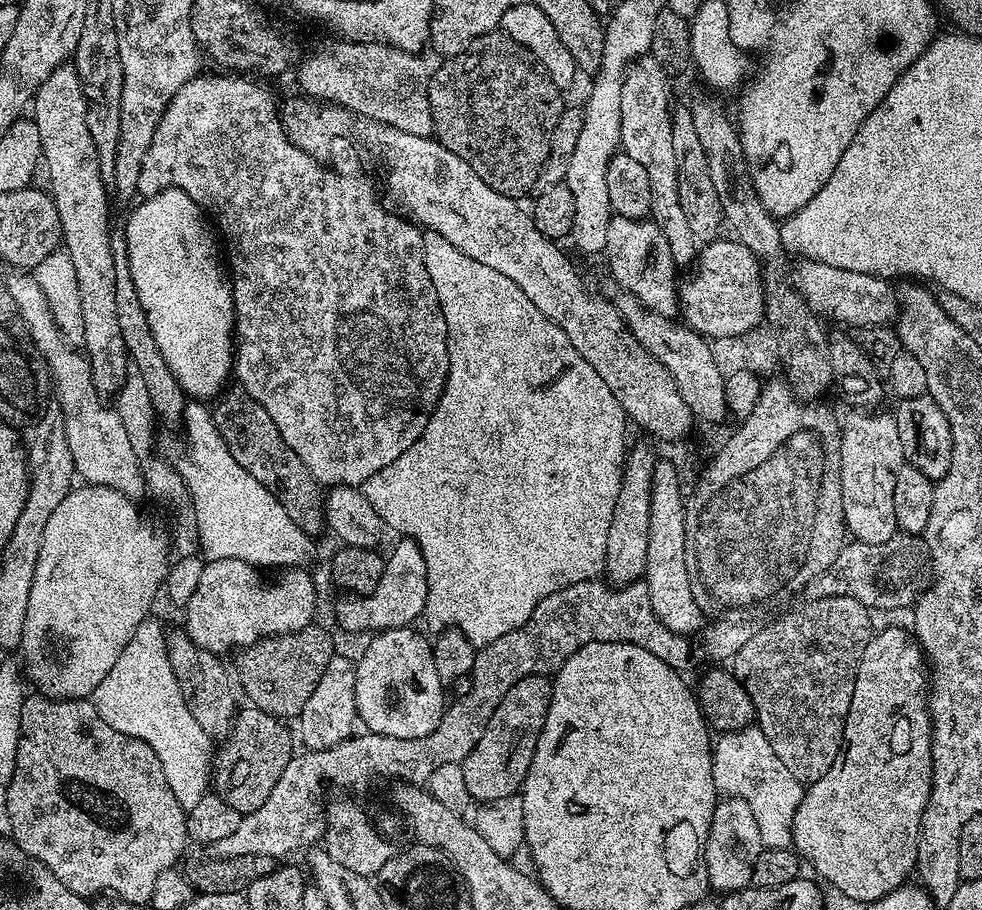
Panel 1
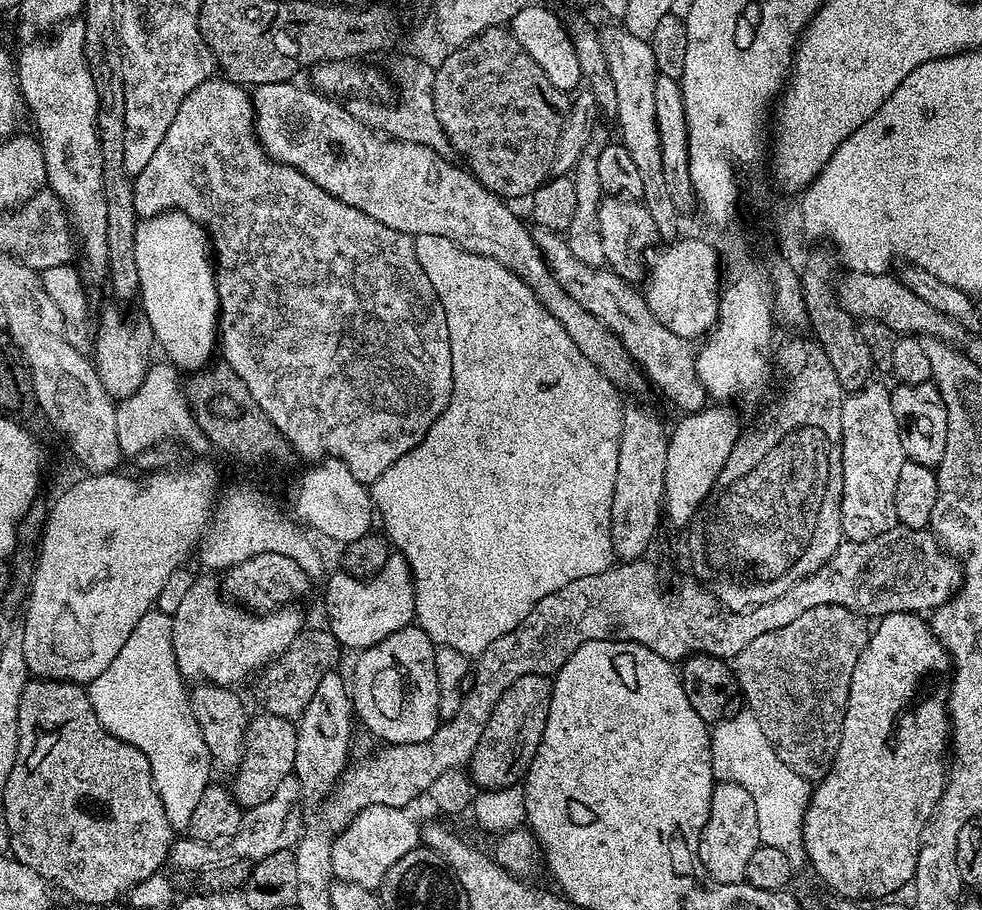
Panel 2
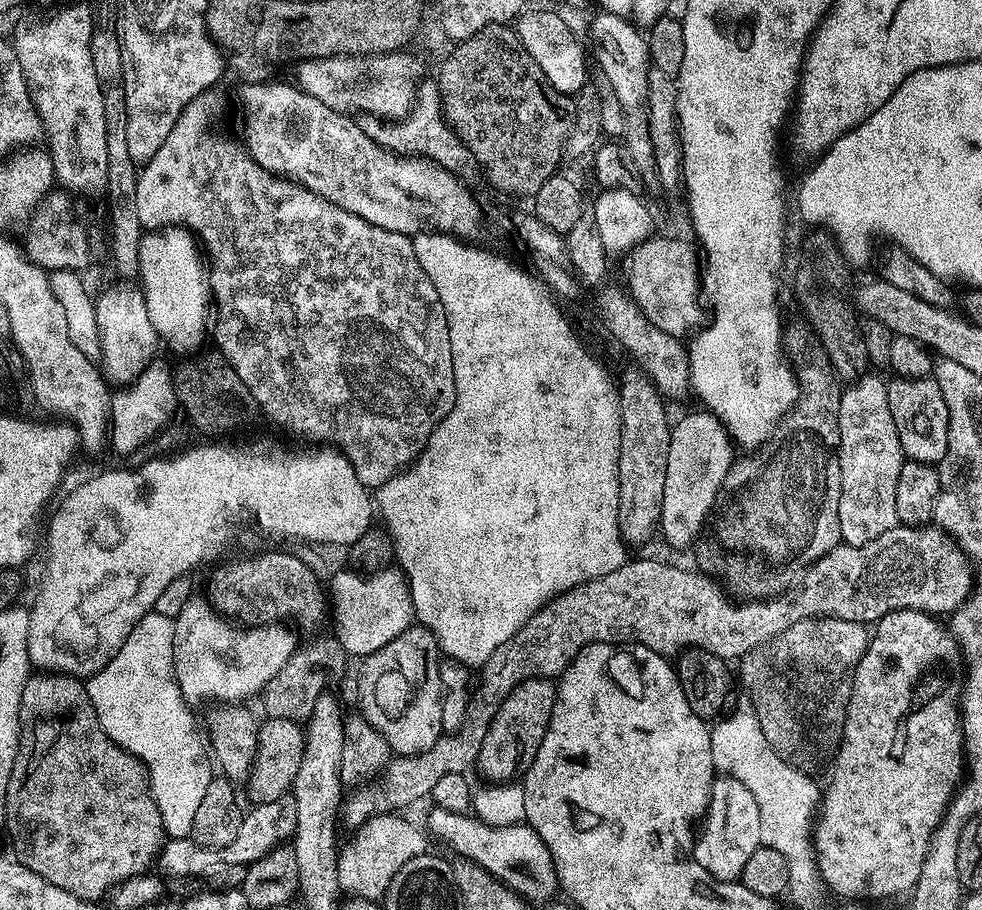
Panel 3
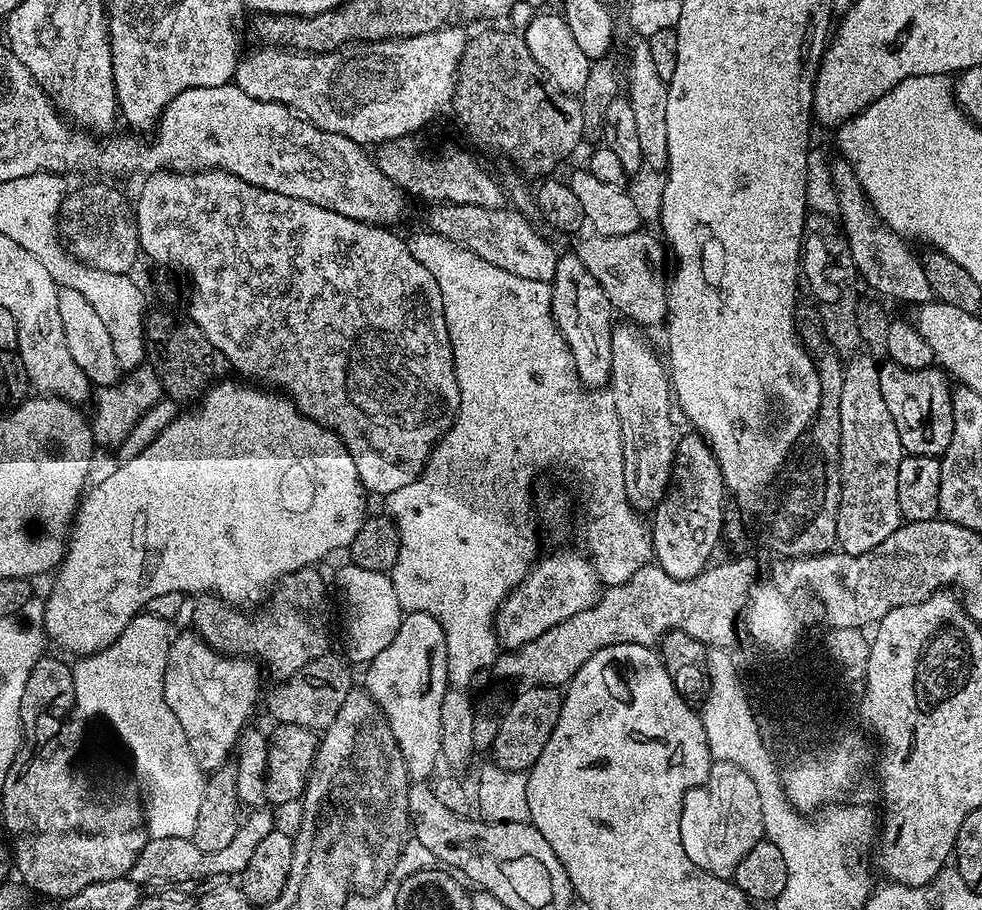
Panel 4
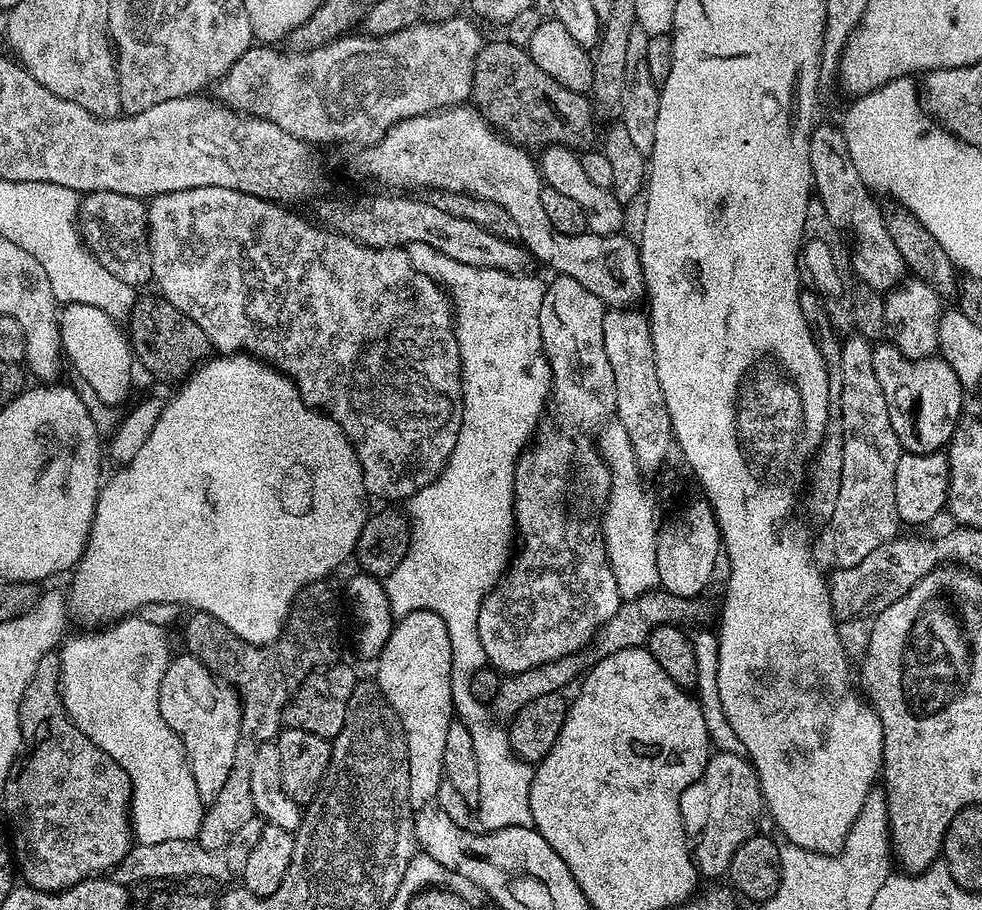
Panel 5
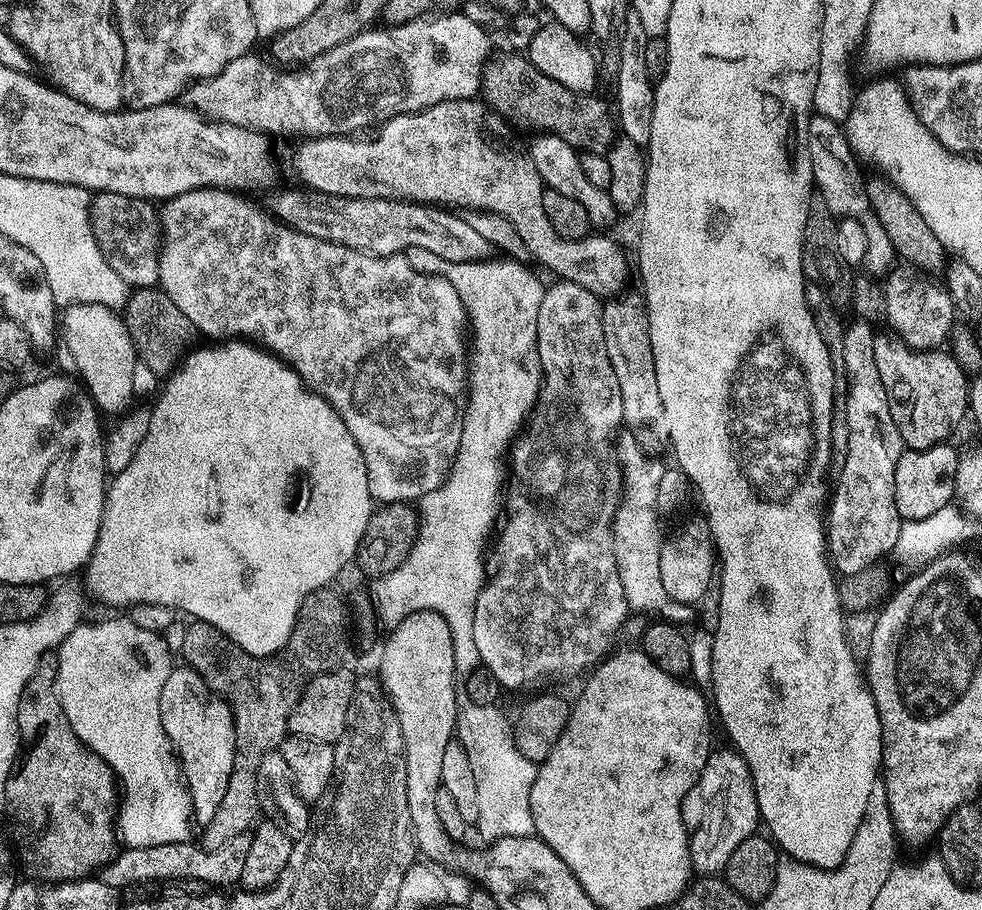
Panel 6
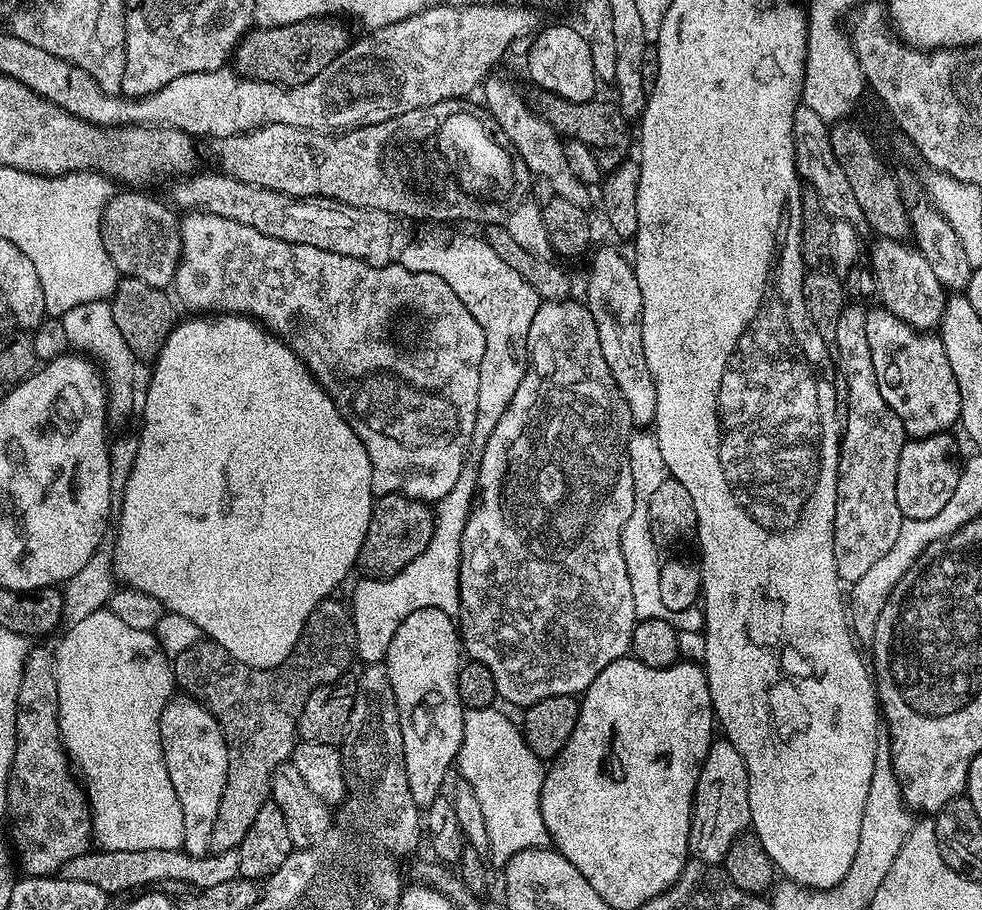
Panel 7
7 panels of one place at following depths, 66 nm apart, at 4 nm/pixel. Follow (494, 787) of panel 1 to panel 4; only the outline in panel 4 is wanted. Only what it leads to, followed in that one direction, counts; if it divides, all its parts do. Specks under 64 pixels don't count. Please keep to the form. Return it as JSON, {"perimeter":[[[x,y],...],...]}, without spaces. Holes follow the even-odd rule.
{"perimeter":[[[526,688],[511,697],[490,749],[491,759],[498,767],[527,773],[529,768],[536,765],[538,754],[542,754],[542,746],[550,742],[550,734],[558,722],[561,699],[561,693],[556,688]]]}

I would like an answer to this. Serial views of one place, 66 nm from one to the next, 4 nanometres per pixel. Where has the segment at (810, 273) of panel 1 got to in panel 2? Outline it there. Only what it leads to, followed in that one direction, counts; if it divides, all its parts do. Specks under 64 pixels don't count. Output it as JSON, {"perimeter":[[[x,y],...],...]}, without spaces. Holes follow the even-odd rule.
{"perimeter":[[[854,271],[844,275],[839,277],[835,285],[834,295],[840,301],[840,306],[856,317],[857,321],[882,322],[890,326],[892,332],[903,334],[908,338],[920,337],[931,338],[933,341],[958,342],[956,340],[966,336],[965,330],[959,324],[953,323],[950,317],[943,316],[926,302],[922,302],[922,299],[912,293],[895,275],[879,276]]]}

